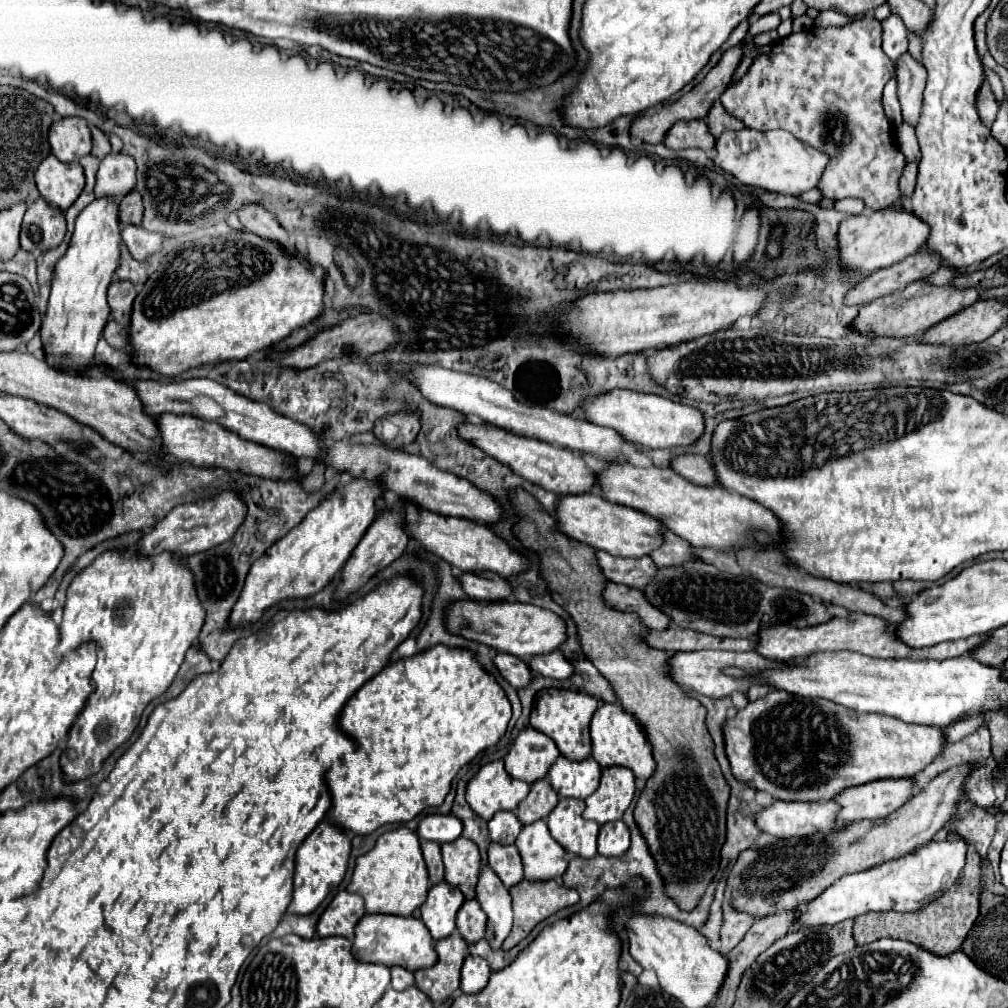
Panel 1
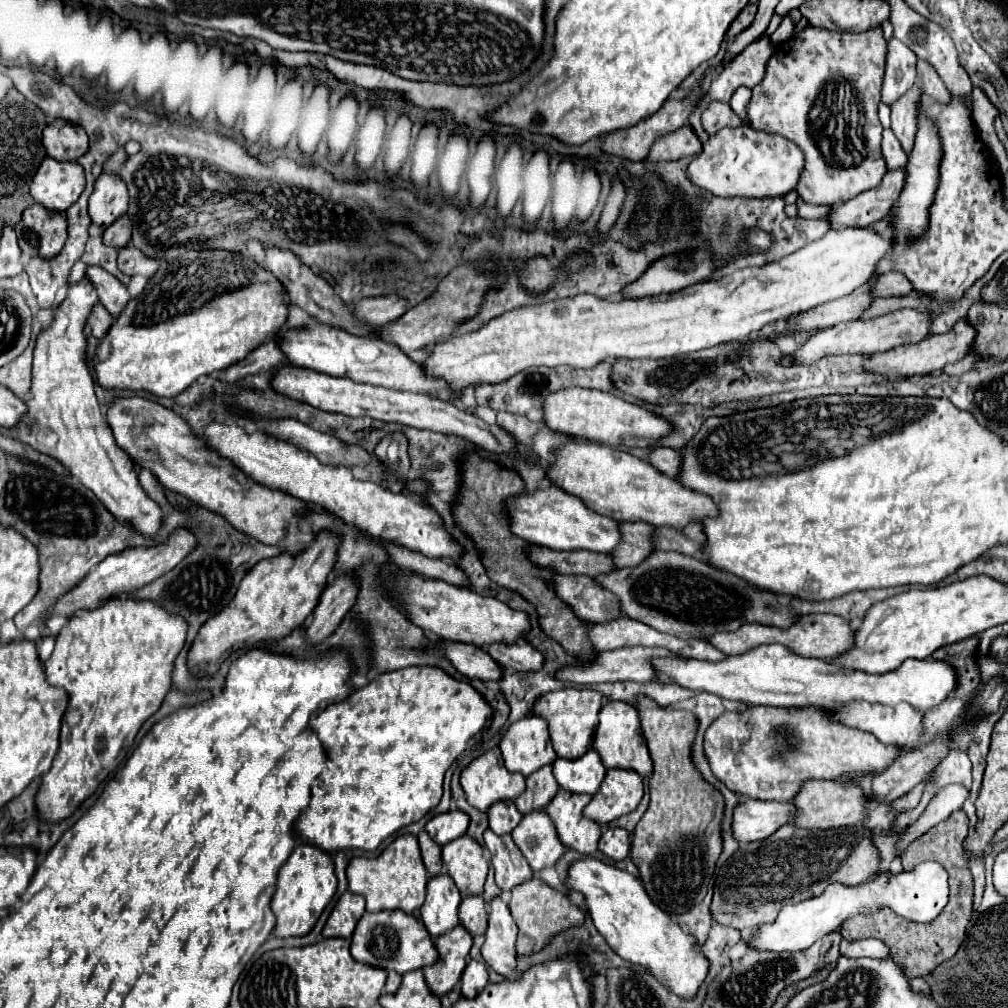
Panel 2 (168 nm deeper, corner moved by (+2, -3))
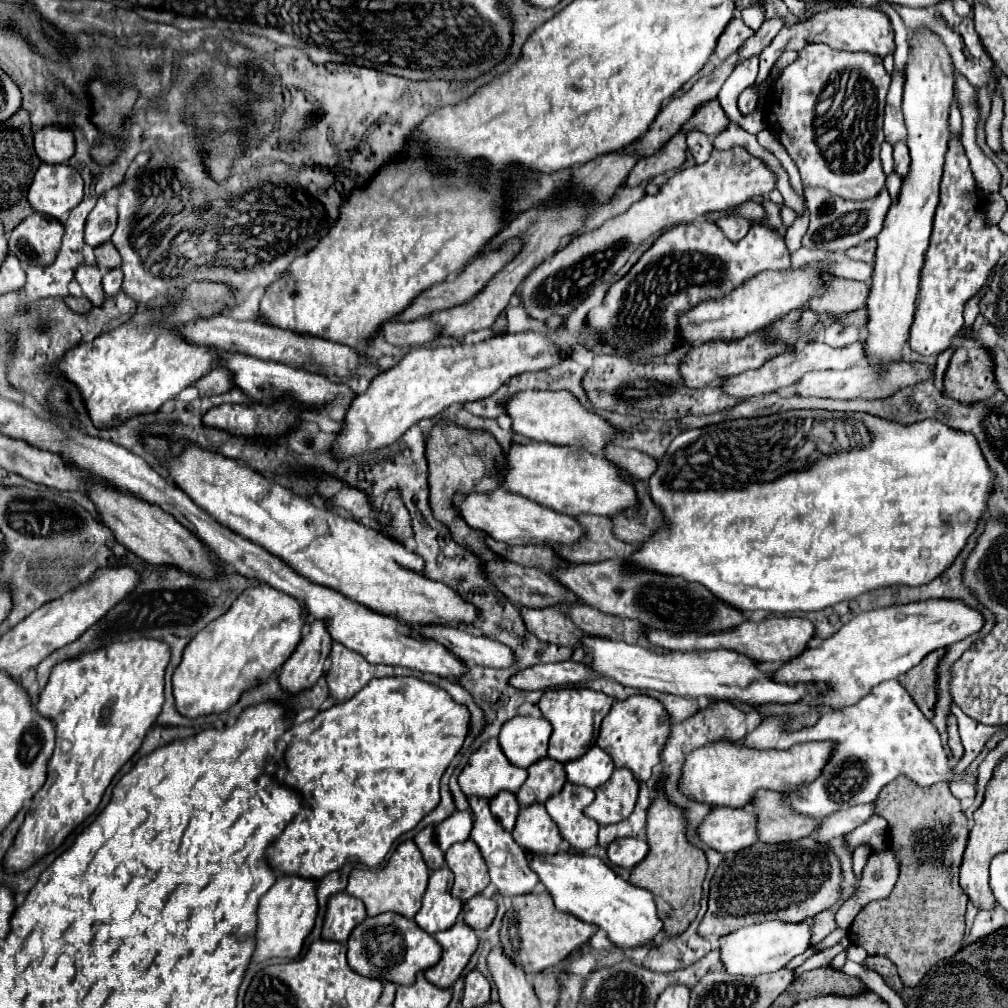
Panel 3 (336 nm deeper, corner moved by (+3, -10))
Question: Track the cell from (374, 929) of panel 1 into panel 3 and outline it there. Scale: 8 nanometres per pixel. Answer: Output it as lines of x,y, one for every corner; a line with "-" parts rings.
384,912
378,916
366,918
362,924
358,924
352,930
352,936
348,938
350,968
354,972
360,972
362,976
392,982
392,984
410,986
416,974
436,964
440,956
442,956
442,948
436,942
436,938
424,932
414,920
408,920
396,912

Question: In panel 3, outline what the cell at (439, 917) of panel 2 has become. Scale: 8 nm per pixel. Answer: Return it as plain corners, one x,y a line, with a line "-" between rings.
448,866
438,868
430,874
422,908
414,916
416,924
428,934
436,934
450,928
462,912
462,902
450,894
450,882
452,872

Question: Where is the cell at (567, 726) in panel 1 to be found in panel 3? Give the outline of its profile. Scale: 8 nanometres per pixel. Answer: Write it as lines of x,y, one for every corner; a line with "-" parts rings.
556,688
556,690
546,690
544,696
540,698
538,706
542,710
542,716
552,724
554,732
550,736
550,748
548,756
558,760
560,764
566,764
570,760
580,758
592,744
594,728
600,728
602,718
610,712
614,698
596,692
590,688

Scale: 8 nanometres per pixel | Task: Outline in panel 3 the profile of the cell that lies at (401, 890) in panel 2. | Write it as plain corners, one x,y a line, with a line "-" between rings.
406,840
392,854
388,864
378,870
354,868
348,878
346,892
360,898
366,906
368,916
378,916
382,912
398,912
406,918
414,918
422,906
422,896
428,882
428,866
422,860
418,846
412,840

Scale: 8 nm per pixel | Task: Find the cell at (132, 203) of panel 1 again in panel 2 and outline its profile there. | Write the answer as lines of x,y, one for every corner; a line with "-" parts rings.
125,213
117,221
113,221
113,225
109,225
109,229
105,229
103,241
105,241
105,245
121,249
131,241
131,233
133,233
133,221

